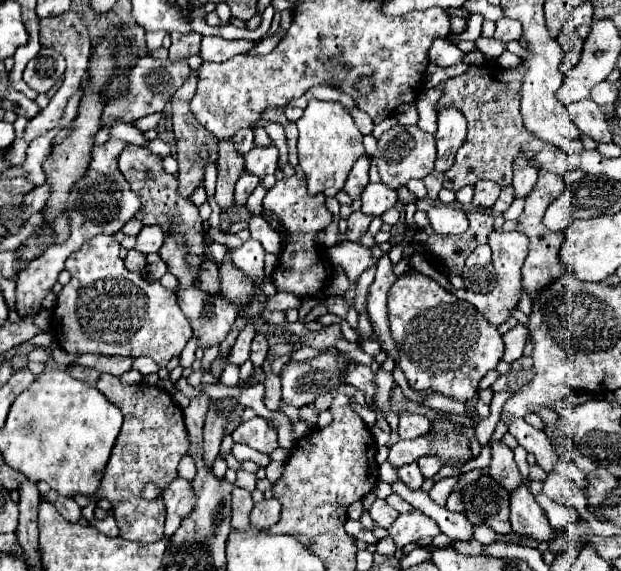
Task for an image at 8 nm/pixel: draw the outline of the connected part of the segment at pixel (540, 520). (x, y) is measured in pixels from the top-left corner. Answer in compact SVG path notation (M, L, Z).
M528 484L520 486L514 494L510 494L510 510L512 530L516 534L534 538L538 542L550 542L556 536L556 530L548 524L544 510L530 494Z

